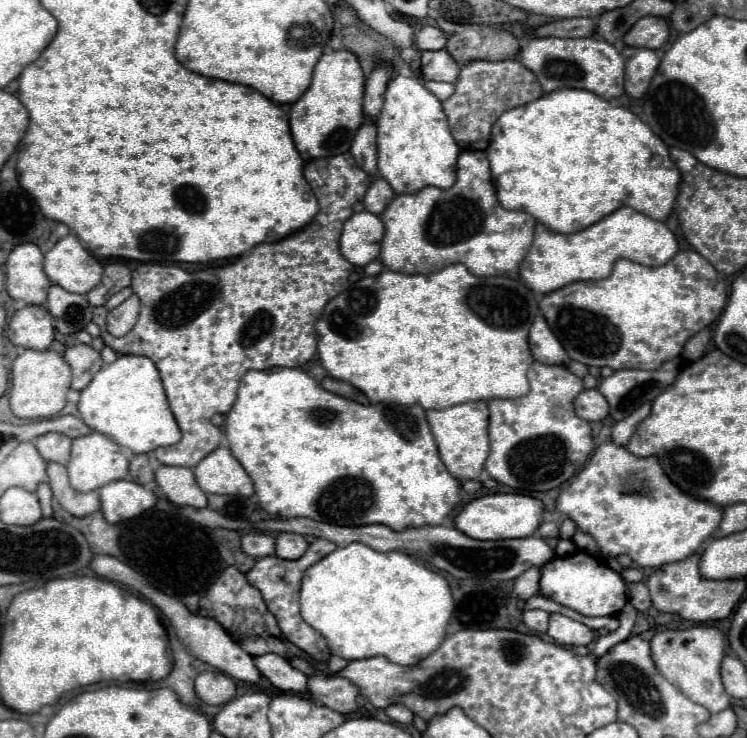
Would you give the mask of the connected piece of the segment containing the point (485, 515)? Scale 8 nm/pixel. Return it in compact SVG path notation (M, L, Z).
M495 493L467 503L459 511L455 519L455 527L461 529L465 535L481 541L519 539L519 537L533 535L541 525L541 517L543 517L543 503L539 499L521 493Z

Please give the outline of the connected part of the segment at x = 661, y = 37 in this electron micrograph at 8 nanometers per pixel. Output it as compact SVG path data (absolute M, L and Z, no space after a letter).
M641 17L623 37L625 45L659 49L669 39L669 25L665 17Z

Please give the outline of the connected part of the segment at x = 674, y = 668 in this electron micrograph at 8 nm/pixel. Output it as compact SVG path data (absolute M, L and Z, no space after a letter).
M695 625L689 629L671 629L655 633L651 639L651 657L657 671L675 687L679 687L693 703L719 713L731 705L731 697L721 683L721 661L725 655L723 633L709 625Z

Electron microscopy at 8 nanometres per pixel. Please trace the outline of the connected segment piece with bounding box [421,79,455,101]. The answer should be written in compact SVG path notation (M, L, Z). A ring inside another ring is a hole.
M421 79L423 81L423 85L437 97L437 99L441 99L441 101L445 101L445 99L449 99L449 95L455 91L455 85L453 83L443 83L443 81L425 81L425 79Z

